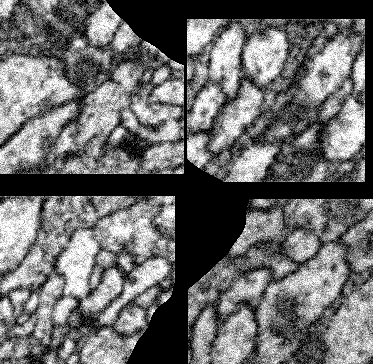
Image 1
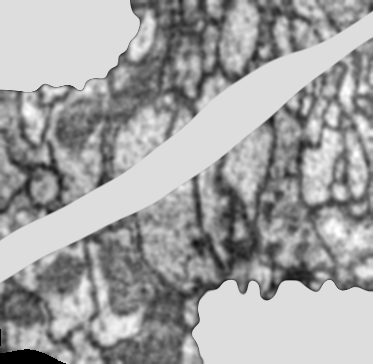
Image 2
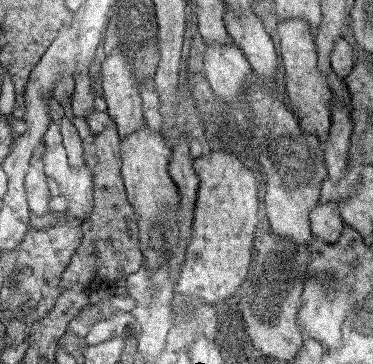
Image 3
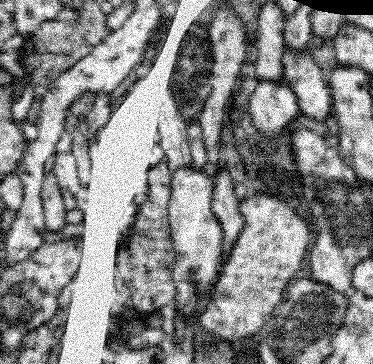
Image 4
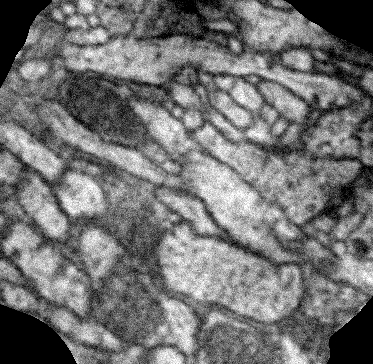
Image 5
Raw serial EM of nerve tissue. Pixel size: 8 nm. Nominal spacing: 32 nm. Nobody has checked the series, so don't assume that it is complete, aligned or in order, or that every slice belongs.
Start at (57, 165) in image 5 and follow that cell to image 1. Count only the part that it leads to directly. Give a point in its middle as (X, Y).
(231, 123)

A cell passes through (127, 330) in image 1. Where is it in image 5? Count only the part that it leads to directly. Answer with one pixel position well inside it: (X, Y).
(302, 59)

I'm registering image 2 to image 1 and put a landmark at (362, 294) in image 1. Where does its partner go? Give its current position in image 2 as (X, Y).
(143, 218)

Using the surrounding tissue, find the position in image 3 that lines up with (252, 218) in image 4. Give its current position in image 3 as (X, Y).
(206, 175)

